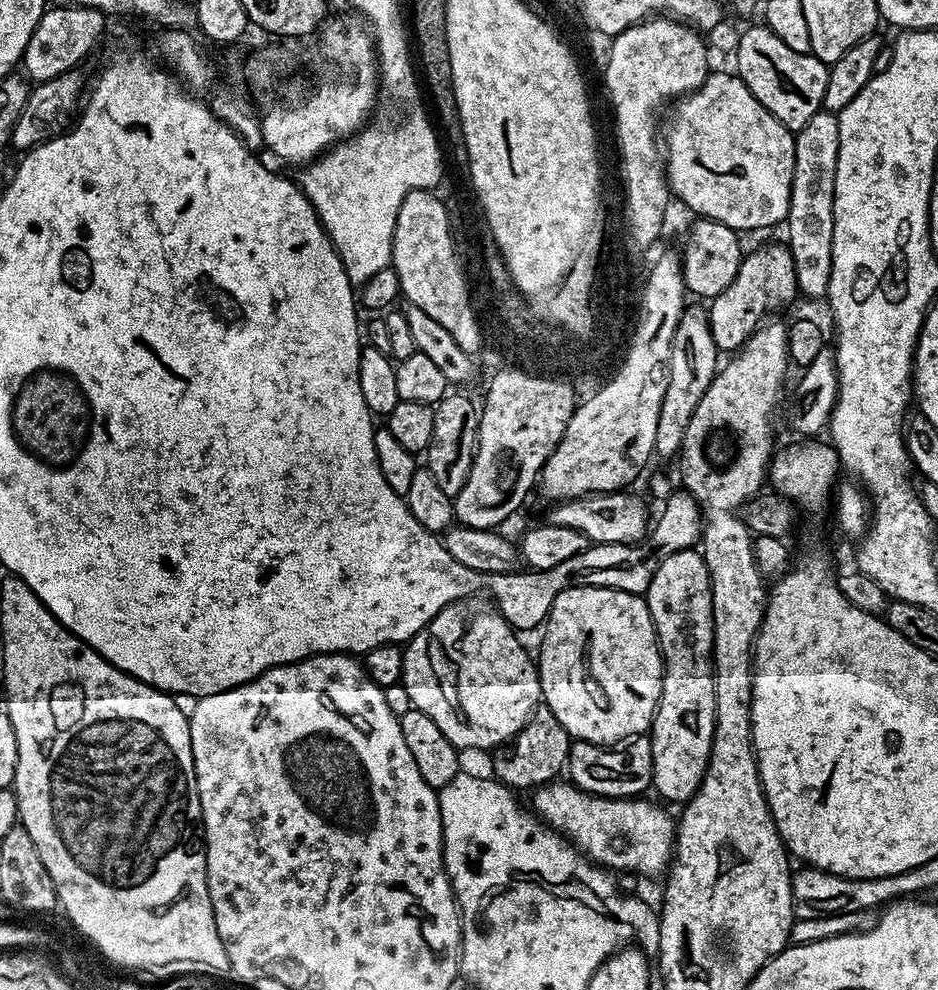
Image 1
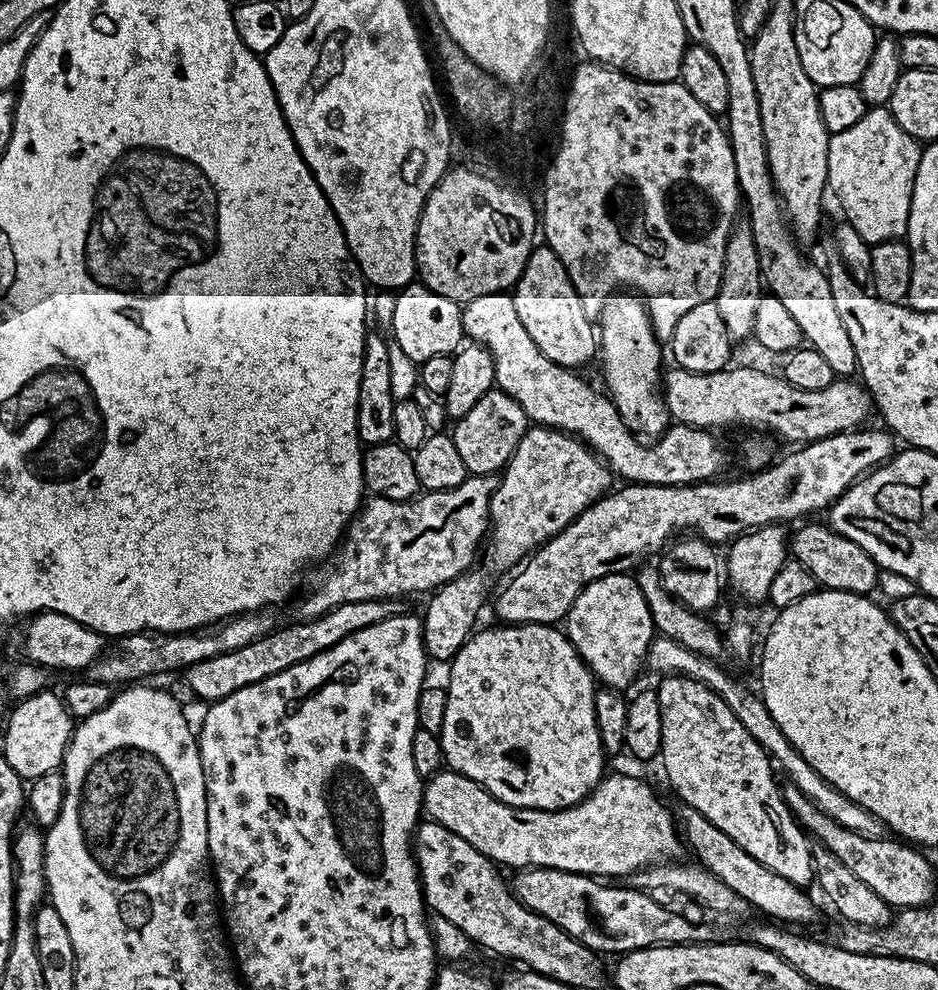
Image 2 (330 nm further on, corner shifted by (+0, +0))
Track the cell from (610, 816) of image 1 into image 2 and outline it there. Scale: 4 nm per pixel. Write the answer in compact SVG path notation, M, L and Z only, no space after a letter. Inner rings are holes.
M441 770L431 777L424 786L424 806L423 811L428 812L435 823L446 826L446 830L450 830L454 834L458 834L458 838L466 838L466 842L470 842L470 846L474 846L474 850L478 850L482 854L486 854L486 858L490 858L497 865L503 866L505 869L523 870L526 868L553 868L554 870L562 870L563 872L576 872L579 876L590 876L593 878L616 878L612 876L628 876L640 871L642 868L651 868L653 864L661 862L672 862L677 859L676 856L680 852L680 844L682 848L682 836L678 831L677 821L674 819L674 812L671 812L666 805L660 801L660 796L647 784L644 780L639 780L636 776L623 776L622 773L616 772L605 775L596 784L596 788L590 793L585 800L579 800L574 806L569 808L559 808L551 812L550 810L538 810L537 808L512 808L506 802L502 802L498 798L494 798L488 791L478 782L474 782L470 778L466 778L462 774L451 770Z

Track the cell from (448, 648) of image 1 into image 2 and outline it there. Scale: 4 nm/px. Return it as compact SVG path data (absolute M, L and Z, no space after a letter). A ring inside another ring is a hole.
M504 624L500 628L484 628L473 631L468 641L460 647L458 654L450 661L452 668L448 672L446 683L446 718L442 718L439 730L440 745L444 751L444 763L449 769L474 782L478 782L490 795L506 802L512 808L537 808L538 810L558 810L574 806L579 800L585 800L596 788L597 782L605 775L604 760L606 753L604 743L596 721L597 681L591 670L584 664L576 648L559 627L550 624Z

